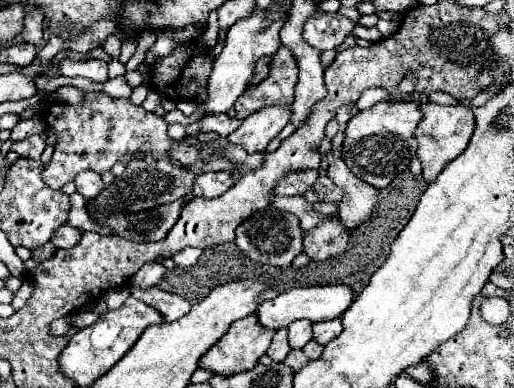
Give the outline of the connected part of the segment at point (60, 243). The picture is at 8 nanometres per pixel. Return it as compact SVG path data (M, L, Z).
M64 224L64 226L60 226L60 228L54 232L52 244L54 244L56 248L72 248L72 246L78 244L78 238L80 238L80 236L82 236L82 230Z

